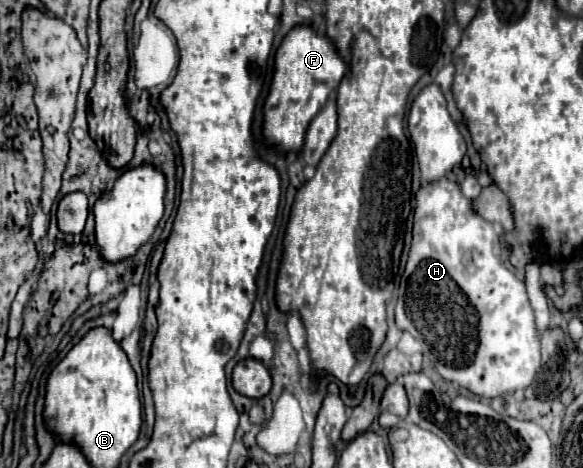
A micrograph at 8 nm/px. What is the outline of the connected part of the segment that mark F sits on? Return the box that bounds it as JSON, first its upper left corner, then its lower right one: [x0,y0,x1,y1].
[263,25,345,153]

